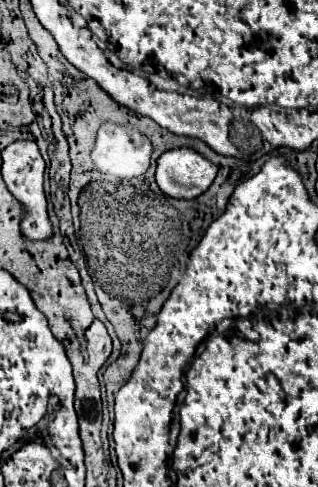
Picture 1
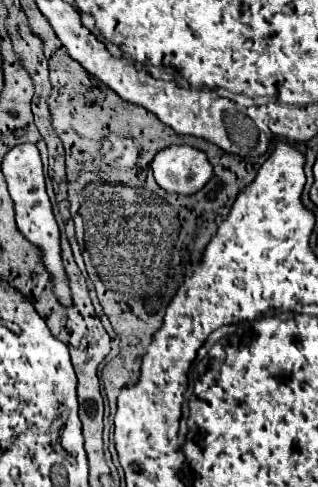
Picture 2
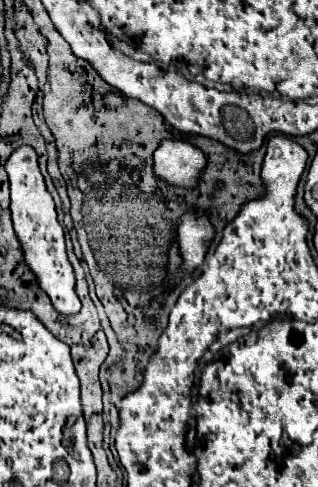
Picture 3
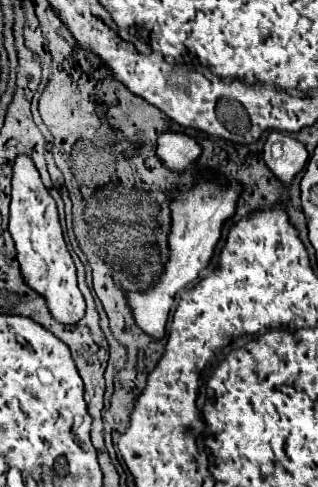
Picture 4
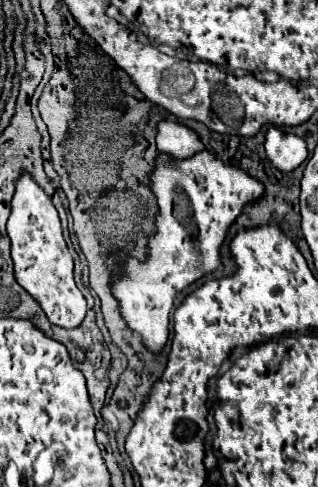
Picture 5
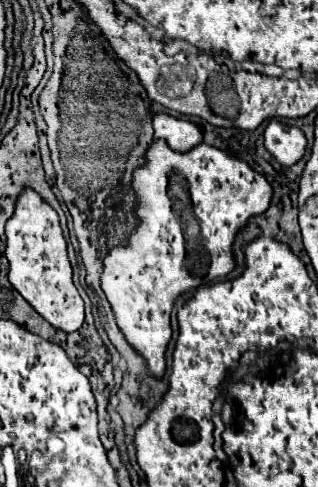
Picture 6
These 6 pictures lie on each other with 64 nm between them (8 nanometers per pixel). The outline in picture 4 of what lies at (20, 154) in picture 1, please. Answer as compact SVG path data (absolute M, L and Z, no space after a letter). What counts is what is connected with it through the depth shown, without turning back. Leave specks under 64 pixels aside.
M30 156L16 158L12 188L8 232L16 246L16 260L20 264L24 282L46 300L46 306L54 320L58 320L60 324L76 324L84 316L86 302L76 286L76 266L62 236L56 202L44 188Z

